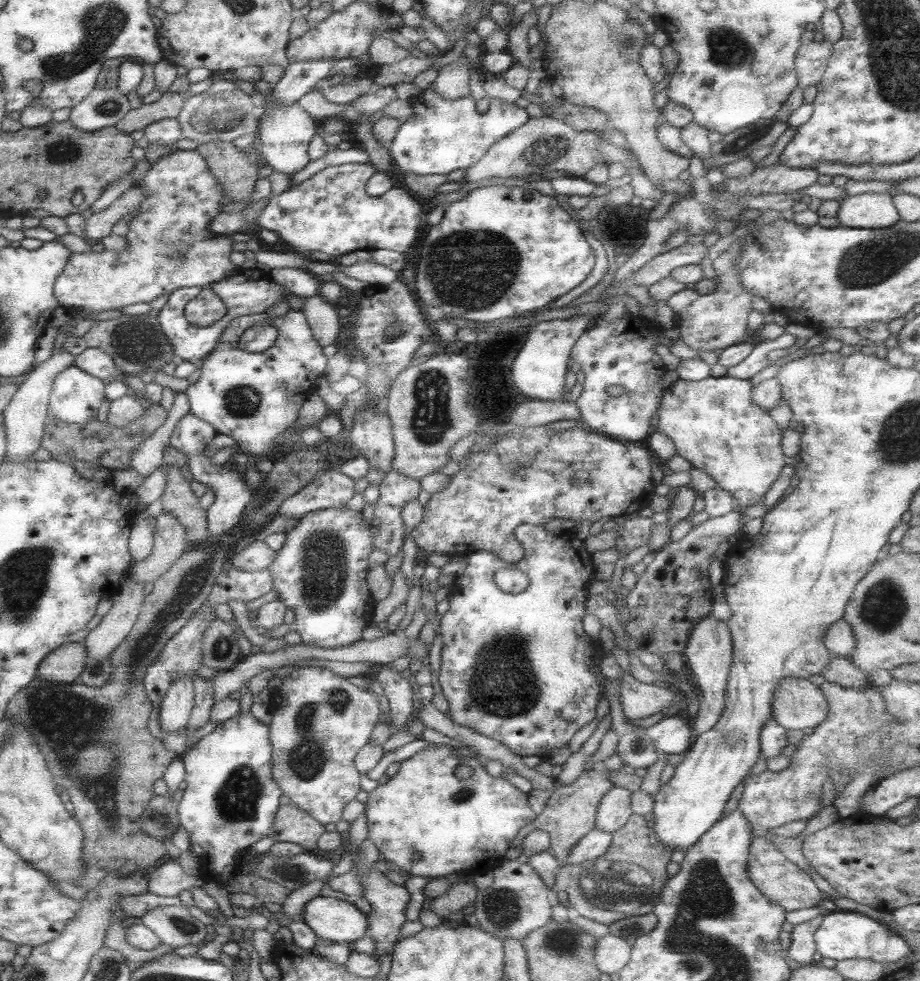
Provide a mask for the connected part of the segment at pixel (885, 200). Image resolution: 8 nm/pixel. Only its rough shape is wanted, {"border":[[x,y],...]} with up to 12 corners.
{"border":[[889,194],[846,197],[842,227],[881,229],[901,219]]}

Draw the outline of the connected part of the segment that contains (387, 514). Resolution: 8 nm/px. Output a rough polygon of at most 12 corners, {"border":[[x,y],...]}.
{"border":[[388,471],[378,488],[372,546],[394,558],[405,539],[403,506],[419,480]]}

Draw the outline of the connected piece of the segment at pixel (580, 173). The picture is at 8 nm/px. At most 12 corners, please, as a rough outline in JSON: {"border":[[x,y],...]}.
{"border":[[551,117],[492,144],[462,183],[555,171],[583,178],[602,135]]}

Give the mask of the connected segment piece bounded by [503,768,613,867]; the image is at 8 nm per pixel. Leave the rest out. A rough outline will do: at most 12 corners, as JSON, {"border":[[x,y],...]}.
{"border":[[584,770],[555,789],[510,842],[517,859],[531,830],[548,832],[548,851],[566,866],[571,848],[595,826],[609,771]]}

